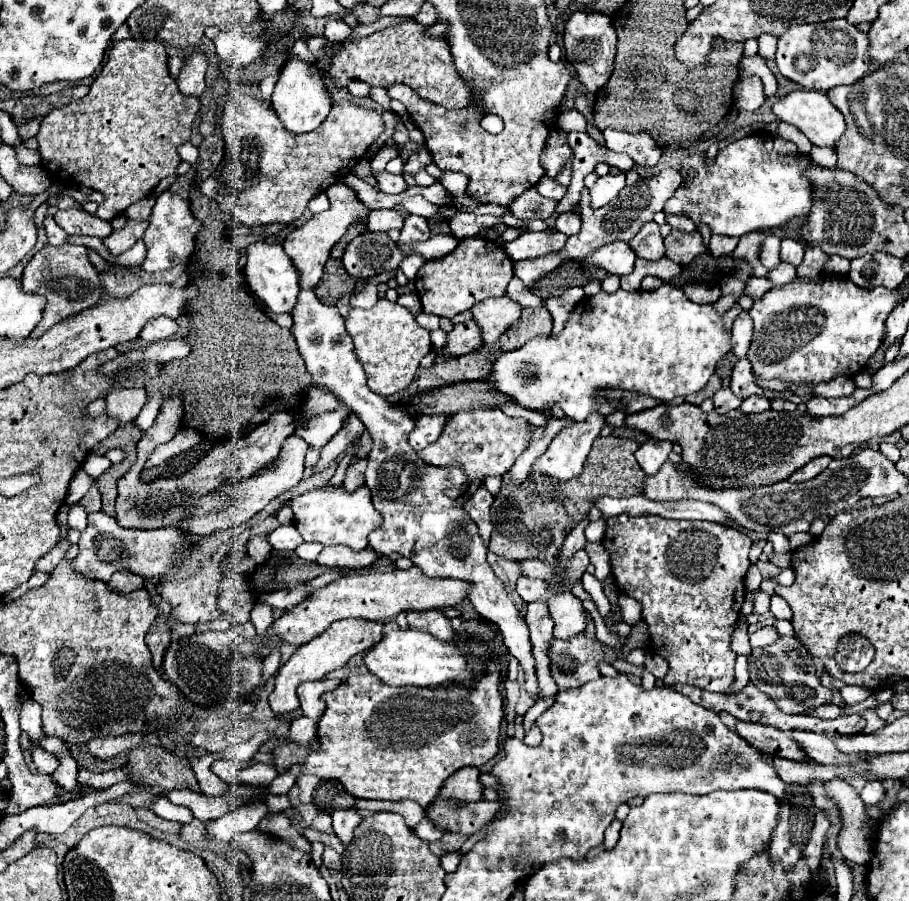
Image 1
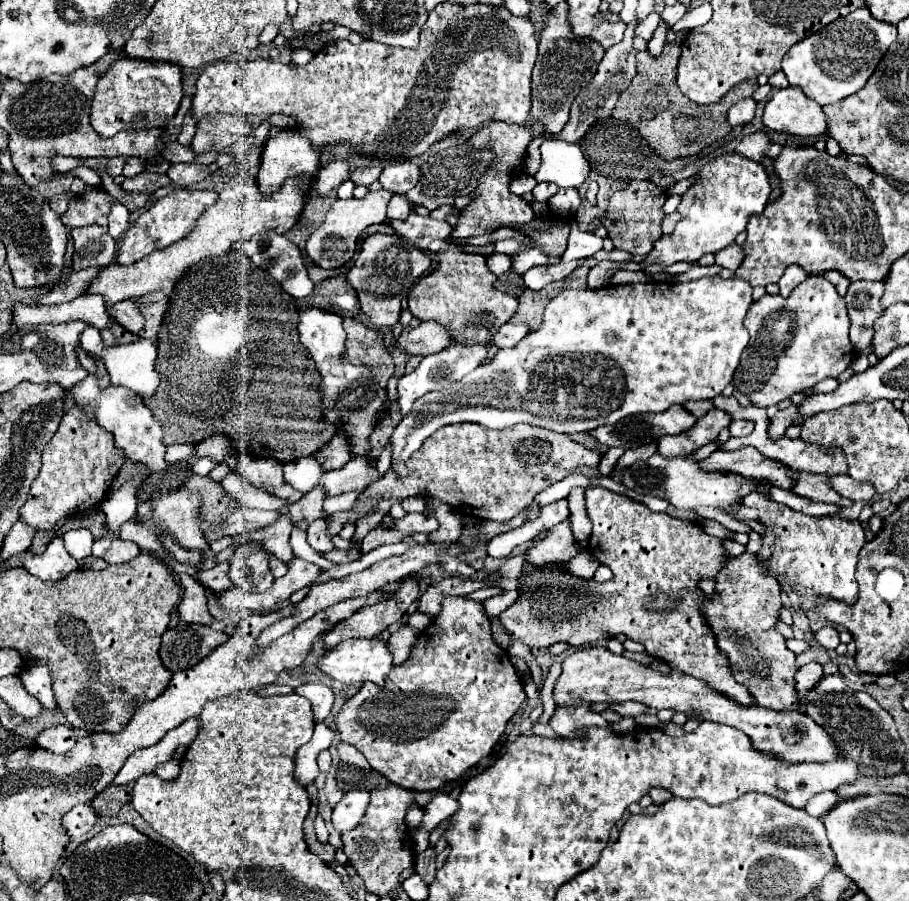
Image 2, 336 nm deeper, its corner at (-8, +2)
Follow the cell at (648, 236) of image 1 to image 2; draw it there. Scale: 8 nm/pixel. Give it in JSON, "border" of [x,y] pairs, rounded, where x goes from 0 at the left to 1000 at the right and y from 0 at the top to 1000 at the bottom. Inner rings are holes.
{"border":[[[697,200],[693,206],[684,213],[678,213],[671,220],[669,229],[669,240],[662,246],[669,253],[669,262],[673,264],[675,273],[682,277],[693,280],[695,284],[708,284],[717,277],[722,264],[728,260],[728,226],[733,224],[733,213],[717,204],[715,200]]]}

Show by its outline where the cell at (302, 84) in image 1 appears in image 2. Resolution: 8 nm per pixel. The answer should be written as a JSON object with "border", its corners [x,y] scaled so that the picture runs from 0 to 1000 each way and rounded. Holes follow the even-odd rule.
{"border":[[[308,144],[301,153],[295,153],[288,182],[284,191],[286,211],[299,215],[310,206],[310,202],[330,191],[343,193],[352,182],[352,171],[339,153],[326,149],[326,144]]]}

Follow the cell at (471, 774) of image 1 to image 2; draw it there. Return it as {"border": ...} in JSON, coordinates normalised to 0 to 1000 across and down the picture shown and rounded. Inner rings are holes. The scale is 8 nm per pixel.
{"border":[[[480,881],[471,892],[469,892],[469,906],[466,906],[466,919],[475,921],[480,919],[486,910],[495,908],[504,899],[504,890],[493,883],[493,881]]]}

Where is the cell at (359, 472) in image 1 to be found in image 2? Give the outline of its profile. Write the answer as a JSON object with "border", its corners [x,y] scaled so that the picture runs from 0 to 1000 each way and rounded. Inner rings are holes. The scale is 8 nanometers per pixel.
{"border":[[[345,542],[343,546],[334,548],[328,557],[323,557],[319,562],[319,573],[321,573],[321,579],[328,582],[330,586],[339,586],[339,582],[343,582],[348,575],[354,573],[354,562],[356,562],[356,555],[361,553],[361,548],[356,548],[356,544]]]}

